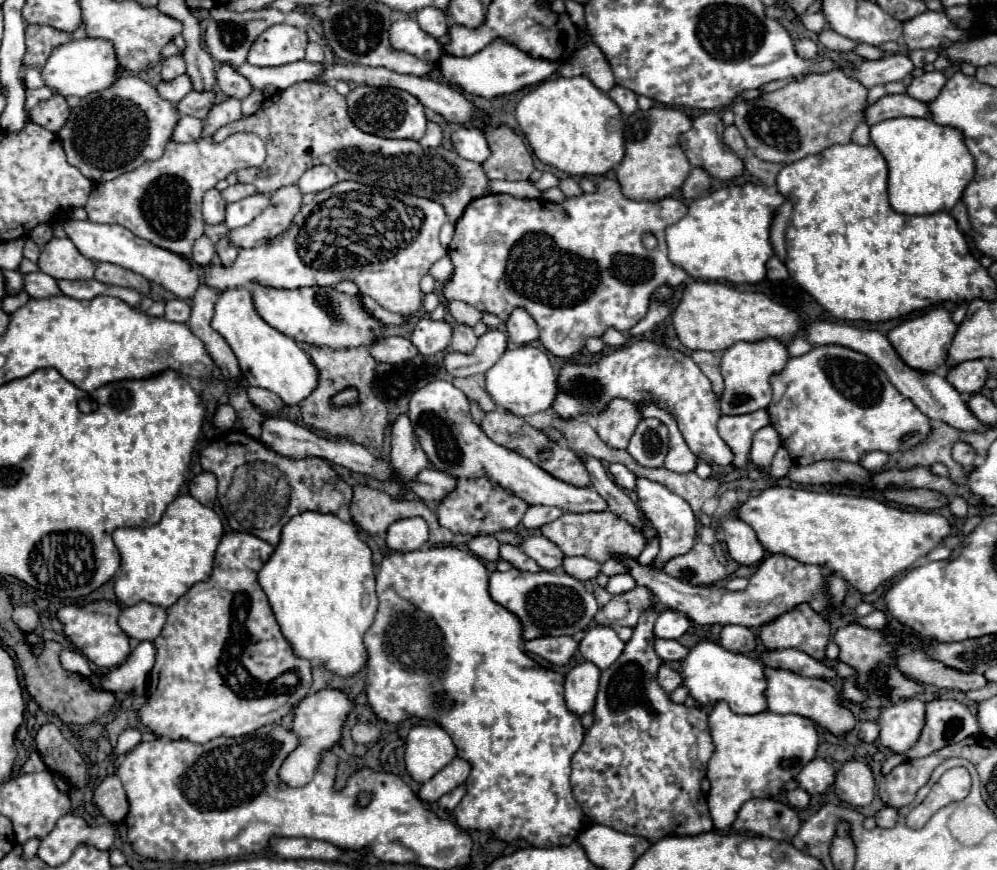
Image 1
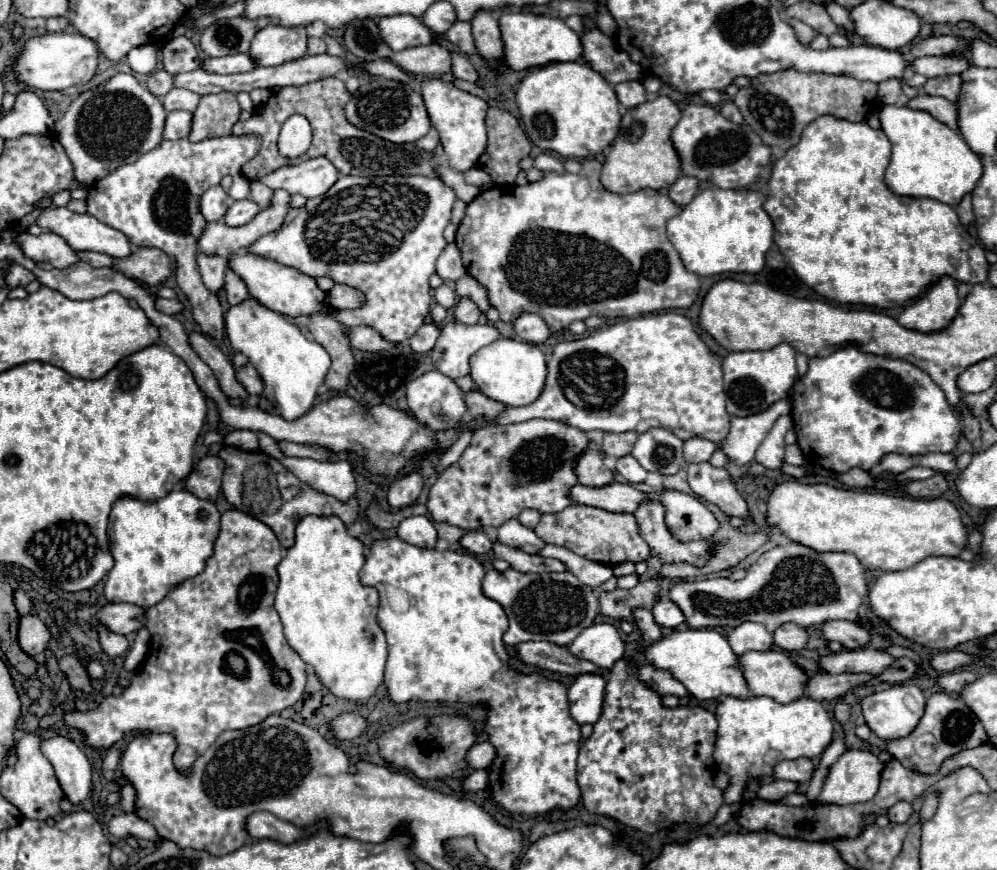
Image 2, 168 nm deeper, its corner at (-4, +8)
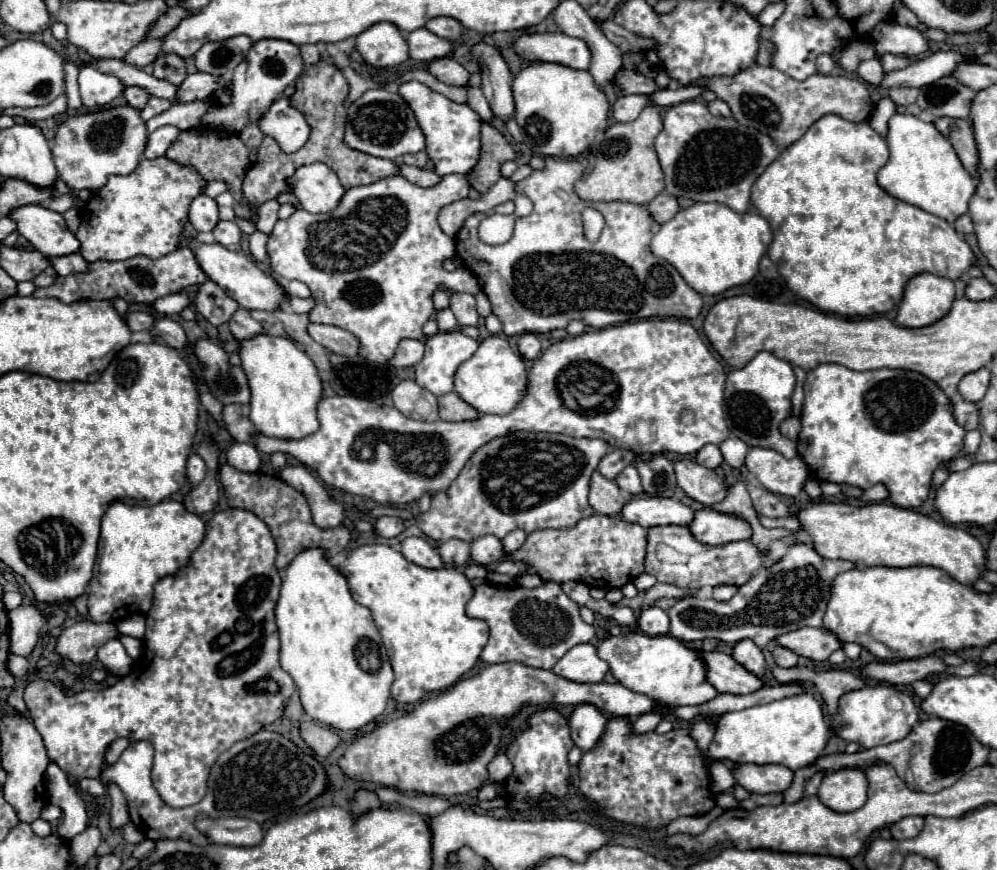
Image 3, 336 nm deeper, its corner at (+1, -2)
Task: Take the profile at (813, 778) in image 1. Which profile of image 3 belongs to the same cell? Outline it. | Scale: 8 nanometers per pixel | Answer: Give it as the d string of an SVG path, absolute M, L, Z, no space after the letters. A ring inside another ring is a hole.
M743 764L735 772L737 784L747 788L755 794L771 794L771 792L785 792L793 782L793 772L787 766L779 764Z

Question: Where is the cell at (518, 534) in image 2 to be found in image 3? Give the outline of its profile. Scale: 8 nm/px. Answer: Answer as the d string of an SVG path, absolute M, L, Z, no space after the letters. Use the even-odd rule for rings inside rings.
M483 536L471 544L471 558L481 566L491 566L507 556L503 542L497 536Z

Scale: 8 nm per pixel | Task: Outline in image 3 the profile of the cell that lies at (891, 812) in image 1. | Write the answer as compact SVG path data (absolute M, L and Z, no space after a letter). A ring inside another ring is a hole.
M907 816L895 824L891 824L891 836L897 840L905 840L905 838L913 838L915 834L919 834L919 830L923 828L923 818L921 816Z

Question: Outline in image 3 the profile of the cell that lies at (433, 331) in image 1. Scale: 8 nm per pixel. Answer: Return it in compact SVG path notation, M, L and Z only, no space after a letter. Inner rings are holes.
M403 340L399 342L399 350L395 352L395 356L391 358L391 366L395 368L407 368L407 366L415 366L425 352L425 344L423 340Z

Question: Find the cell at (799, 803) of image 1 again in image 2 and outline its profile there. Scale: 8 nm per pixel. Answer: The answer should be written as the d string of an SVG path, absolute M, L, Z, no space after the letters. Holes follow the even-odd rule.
M774 780L766 786L760 786L758 790L758 798L764 798L764 800L770 800L770 802L778 802L782 800L784 796L792 794L798 790L798 784L796 782L784 782L784 780Z

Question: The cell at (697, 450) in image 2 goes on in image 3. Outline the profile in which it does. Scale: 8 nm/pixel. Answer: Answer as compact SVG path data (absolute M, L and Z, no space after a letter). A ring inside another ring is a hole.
M707 444L707 446L703 446L703 448L697 452L695 462L699 462L699 464L705 466L705 468L717 468L717 466L721 466L723 456L719 454L719 448L717 448L717 446Z

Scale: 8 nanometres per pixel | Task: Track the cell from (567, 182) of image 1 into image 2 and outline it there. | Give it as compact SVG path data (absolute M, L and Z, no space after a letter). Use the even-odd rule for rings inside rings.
M538 154L538 156L534 158L534 166L536 166L538 170L542 170L542 172L548 172L548 170L552 170L552 172L564 172L562 162L560 162L558 158L550 156L550 154Z

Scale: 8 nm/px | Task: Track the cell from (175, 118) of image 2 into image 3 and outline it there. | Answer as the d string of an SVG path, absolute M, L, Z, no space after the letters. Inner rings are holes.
M161 126L155 132L149 134L147 140L147 150L145 150L145 158L157 158L157 156L165 156L165 152L169 150L169 146L177 140L179 136L179 128L175 126Z

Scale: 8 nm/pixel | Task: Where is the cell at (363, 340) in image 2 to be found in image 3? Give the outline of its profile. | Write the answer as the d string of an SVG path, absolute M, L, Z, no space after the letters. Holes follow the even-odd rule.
M309 324L309 334L315 342L325 346L327 350L341 354L341 356L357 356L359 354L359 340L337 326L325 326L325 324Z

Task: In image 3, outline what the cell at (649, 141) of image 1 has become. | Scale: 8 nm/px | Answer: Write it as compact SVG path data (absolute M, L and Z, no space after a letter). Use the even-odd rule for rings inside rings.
M649 104L637 120L633 122L615 122L611 124L601 142L591 146L589 164L579 182L575 182L575 192L583 200L593 202L633 202L633 204L649 204L663 188L663 170L659 166L659 158L655 154L655 138L663 130L661 108Z

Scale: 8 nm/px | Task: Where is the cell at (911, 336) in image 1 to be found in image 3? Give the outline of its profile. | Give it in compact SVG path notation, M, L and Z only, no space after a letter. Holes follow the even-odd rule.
M933 274L913 276L903 294L897 312L897 324L903 328L923 328L943 318L955 300L955 284Z

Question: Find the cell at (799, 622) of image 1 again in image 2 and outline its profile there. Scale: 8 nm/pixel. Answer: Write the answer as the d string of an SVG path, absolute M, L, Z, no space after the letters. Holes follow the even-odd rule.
M782 624L776 632L774 632L774 644L786 652L794 652L794 650L802 650L808 642L808 632L798 628L796 624Z

